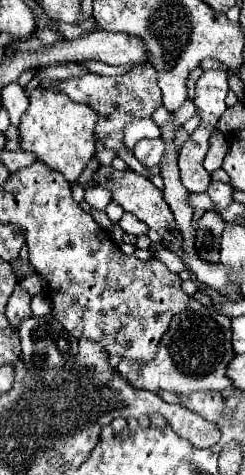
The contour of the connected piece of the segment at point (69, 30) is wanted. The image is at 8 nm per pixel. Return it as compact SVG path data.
M55 21L55 23L57 23L59 33L61 33L65 39L77 39L79 35L83 35L83 29L77 27L77 25L69 25L69 23L63 23L63 21Z

